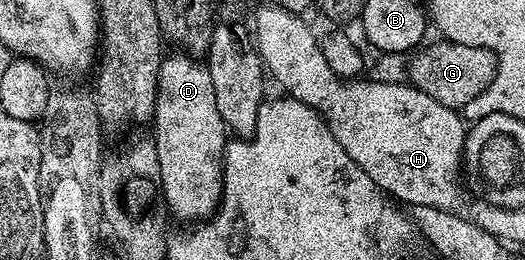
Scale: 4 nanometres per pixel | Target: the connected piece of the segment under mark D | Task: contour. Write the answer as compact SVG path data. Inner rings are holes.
M184 54L166 55L161 62L159 70L159 86L157 87L157 101L155 102L155 114L151 121L151 135L153 141L157 143L157 153L159 154L159 174L161 175L161 195L165 198L165 207L170 213L173 212L181 220L193 220L189 222L204 222L216 213L221 206L221 193L223 186L223 166L225 165L225 146L227 143L227 129L223 118L219 114L219 105L215 102L215 86L211 82L211 74L208 67L200 59Z

